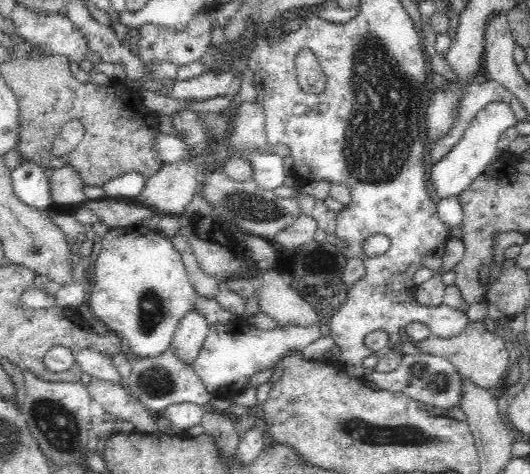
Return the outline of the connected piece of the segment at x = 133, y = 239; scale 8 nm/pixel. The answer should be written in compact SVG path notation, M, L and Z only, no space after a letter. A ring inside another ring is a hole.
M145 223L130 228L111 227L99 239L102 249L94 261L94 284L87 305L93 321L119 335L128 351L143 359L156 359L171 345L180 320L189 311L199 311L210 324L236 321L237 313L225 310L215 298L196 294L181 253L169 237L146 228Z

